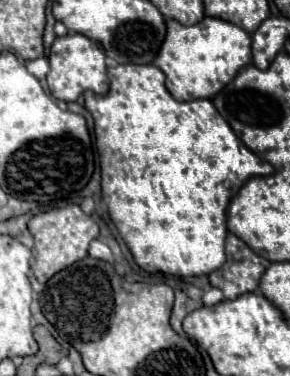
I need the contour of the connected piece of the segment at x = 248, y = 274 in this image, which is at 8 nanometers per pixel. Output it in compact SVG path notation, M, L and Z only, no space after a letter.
M228 233L226 263L210 273L210 283L212 287L218 287L226 299L236 299L238 295L258 289L260 277L268 269L268 265L270 261L256 255L234 233Z

